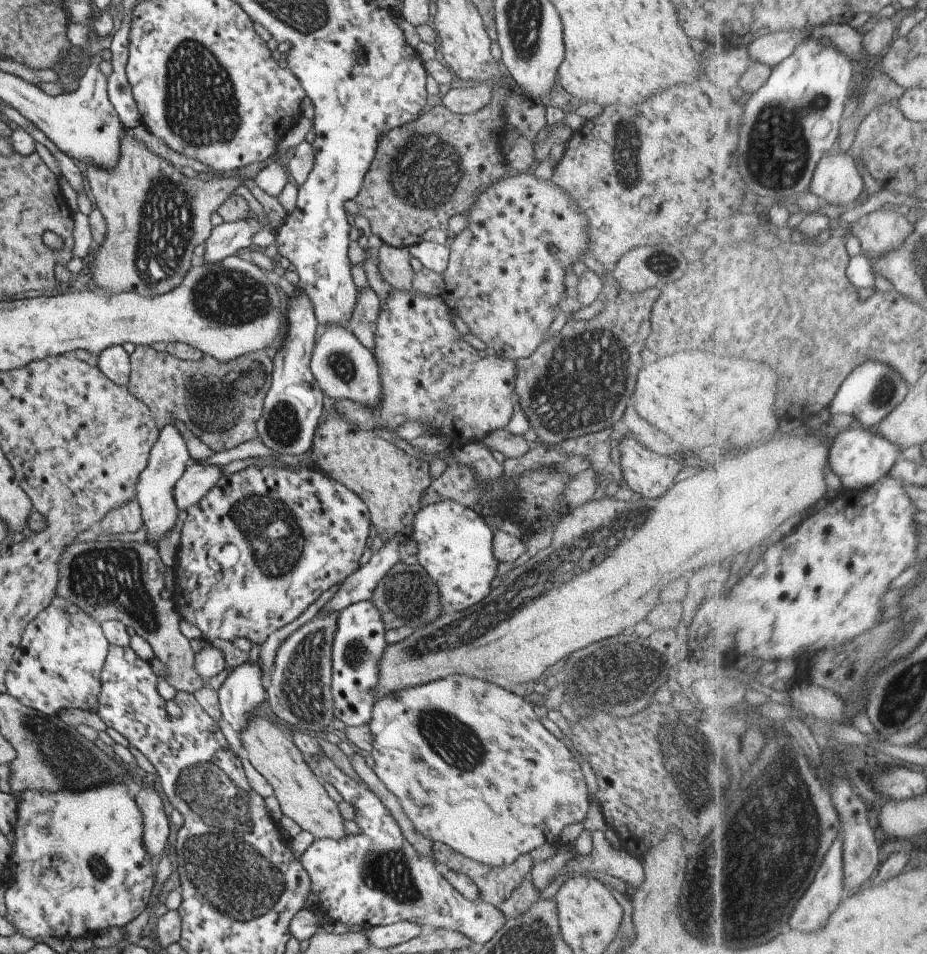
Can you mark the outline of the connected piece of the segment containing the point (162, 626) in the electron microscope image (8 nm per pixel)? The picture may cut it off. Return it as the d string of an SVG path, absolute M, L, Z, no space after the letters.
M78 540L62 552L57 597L72 602L100 624L116 620L132 635L144 638L152 646L154 657L166 666L166 682L178 692L194 696L204 688L206 680L194 668L195 653L190 640L180 631L176 604L160 597L164 589L162 568L157 548L146 542Z

